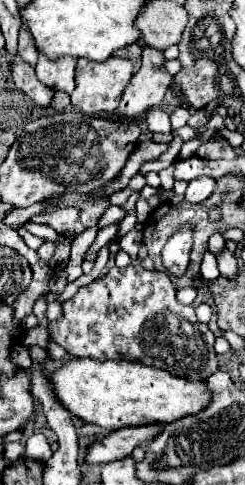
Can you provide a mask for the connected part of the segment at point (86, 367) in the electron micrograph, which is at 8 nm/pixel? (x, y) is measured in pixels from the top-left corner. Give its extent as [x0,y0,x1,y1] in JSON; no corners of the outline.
[51,357,211,431]

